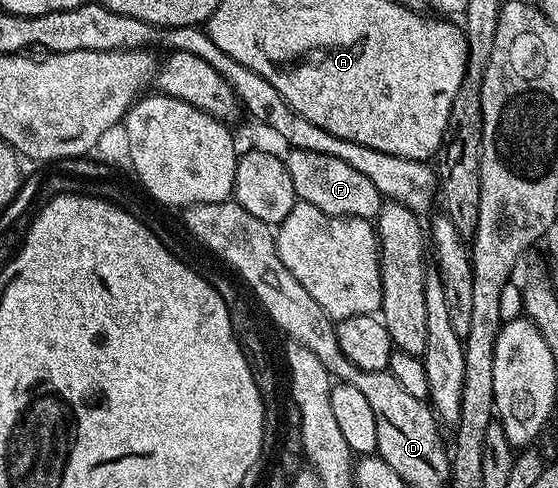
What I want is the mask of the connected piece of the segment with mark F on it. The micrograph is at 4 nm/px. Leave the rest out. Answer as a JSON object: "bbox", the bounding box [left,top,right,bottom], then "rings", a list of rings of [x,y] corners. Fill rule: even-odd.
{"bbox":[285,150,385,220],"rings":[[[288,150],[285,162],[289,177],[293,177],[293,189],[296,200],[317,205],[327,215],[352,215],[358,219],[374,220],[385,199],[377,186],[369,181],[365,174],[359,173],[345,161],[337,157],[325,156],[323,153]]]}

